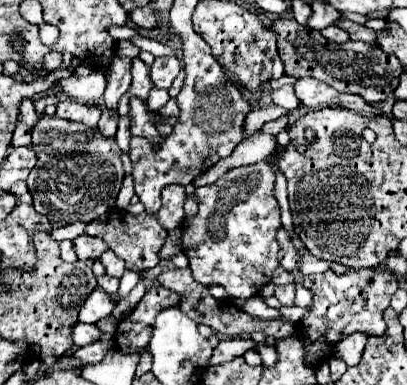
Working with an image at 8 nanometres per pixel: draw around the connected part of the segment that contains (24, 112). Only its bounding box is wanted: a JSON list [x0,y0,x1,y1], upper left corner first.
[19,99,38,127]

